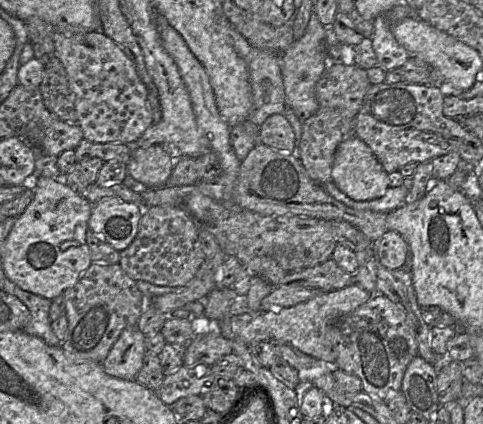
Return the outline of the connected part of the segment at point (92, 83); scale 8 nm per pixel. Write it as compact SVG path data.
M54 29L55 56L62 62L73 96L77 124L85 140L94 143L136 142L151 126L147 89L124 51L101 30L76 33Z

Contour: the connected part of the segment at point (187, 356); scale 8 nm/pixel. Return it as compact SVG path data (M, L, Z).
M218 332L196 336L184 351L183 365L192 366L202 363L211 366L223 356L232 353L231 342Z

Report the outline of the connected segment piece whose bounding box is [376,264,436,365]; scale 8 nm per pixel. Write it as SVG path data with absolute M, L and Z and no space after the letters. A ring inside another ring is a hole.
M379 264L376 275L376 290L379 292L379 294L385 295L392 302L403 307L408 318L408 323L412 327L416 336L418 355L421 356L425 361L433 365L436 361L436 353L433 351L430 345L431 326L425 322L422 314L422 308L417 302L411 273L408 271L404 271L402 267L398 270L390 270L385 268L382 264Z

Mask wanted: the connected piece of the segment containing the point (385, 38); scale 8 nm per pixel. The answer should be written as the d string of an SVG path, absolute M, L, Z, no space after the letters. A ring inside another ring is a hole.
M401 2L373 19L372 47L380 67L385 71L400 68L411 57L392 32L395 24L408 17L415 17L415 11L408 4Z

